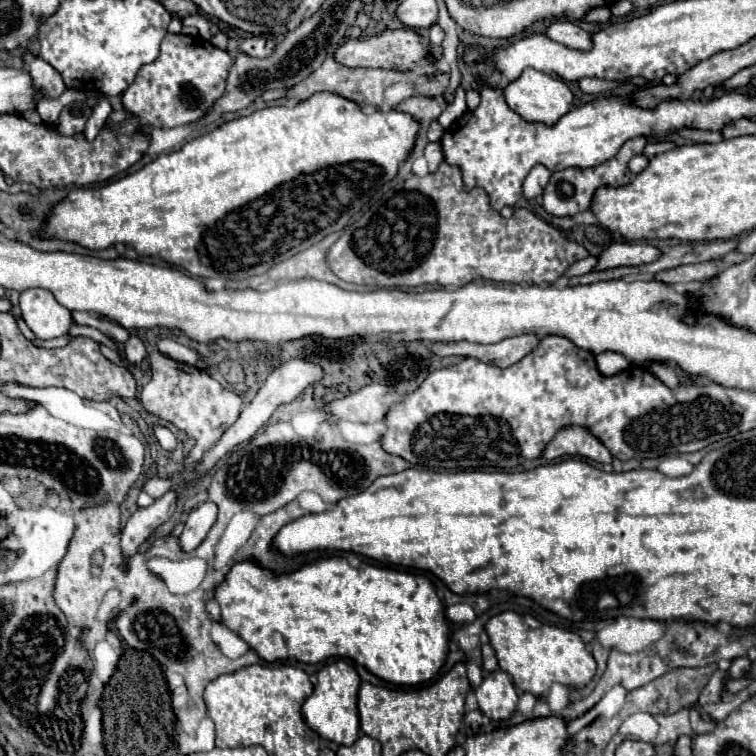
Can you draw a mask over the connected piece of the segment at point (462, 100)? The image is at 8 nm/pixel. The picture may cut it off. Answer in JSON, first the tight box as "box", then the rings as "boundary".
{"box":[438,86,467,129],"boundary":[[[459,86],[455,92],[454,101],[440,115],[438,122],[444,129],[448,129],[451,123],[460,119],[467,110],[465,89]]]}

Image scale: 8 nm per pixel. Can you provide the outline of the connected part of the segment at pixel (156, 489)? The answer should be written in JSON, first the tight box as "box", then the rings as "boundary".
{"box":[143,477,173,499],"boundary":[[[153,477],[153,479],[149,479],[149,481],[143,485],[143,491],[145,491],[147,495],[151,495],[153,499],[159,499],[163,493],[169,491],[171,483],[173,483],[171,479],[163,481],[163,479],[159,479],[159,477]]]}

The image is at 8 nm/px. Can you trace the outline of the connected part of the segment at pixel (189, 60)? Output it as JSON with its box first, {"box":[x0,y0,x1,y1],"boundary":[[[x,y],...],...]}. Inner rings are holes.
{"box":[123,33,231,129],"boundary":[[[167,33],[161,43],[159,59],[137,73],[137,79],[123,93],[123,105],[133,115],[159,129],[195,123],[203,119],[225,93],[225,81],[231,65],[231,55],[209,41]]]}

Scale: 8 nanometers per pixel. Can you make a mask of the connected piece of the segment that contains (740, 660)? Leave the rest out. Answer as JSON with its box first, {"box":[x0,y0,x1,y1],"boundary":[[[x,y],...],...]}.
{"box":[727,657,751,679],"boundary":[[[737,657],[737,659],[733,659],[733,661],[731,661],[731,667],[729,667],[729,671],[727,671],[729,679],[741,679],[741,677],[749,671],[749,665],[751,665],[751,661],[749,661],[747,657]]]}

